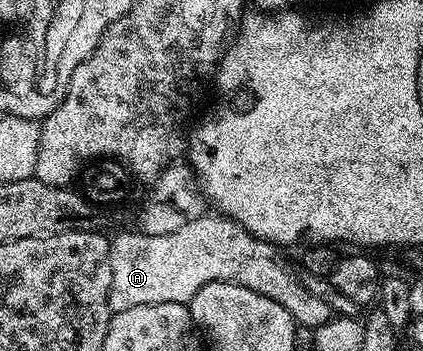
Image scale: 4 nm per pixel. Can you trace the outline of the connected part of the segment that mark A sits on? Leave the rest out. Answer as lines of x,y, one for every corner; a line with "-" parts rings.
208,212
203,217
185,224
185,228
177,228
177,232
169,232
169,236
149,236
132,232
119,234
111,238
111,309
118,312
125,308
137,308
141,304
169,304
170,302
190,303
201,288
210,282
236,282
245,288
253,288
253,292
261,292
261,296
269,296
269,300
277,300
285,312
299,326
319,327
333,318
333,311
325,300
317,300
305,288
302,277
291,271
289,263
283,259
284,251
276,247
274,242
266,242
253,236
241,224
232,218
224,218
218,212

